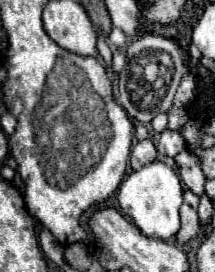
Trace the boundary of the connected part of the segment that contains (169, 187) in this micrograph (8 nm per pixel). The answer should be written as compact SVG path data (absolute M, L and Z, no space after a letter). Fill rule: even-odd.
M153 161L139 171L129 173L119 187L119 205L127 217L139 227L145 237L167 241L179 231L179 207L183 203L183 187L173 167L163 161Z

